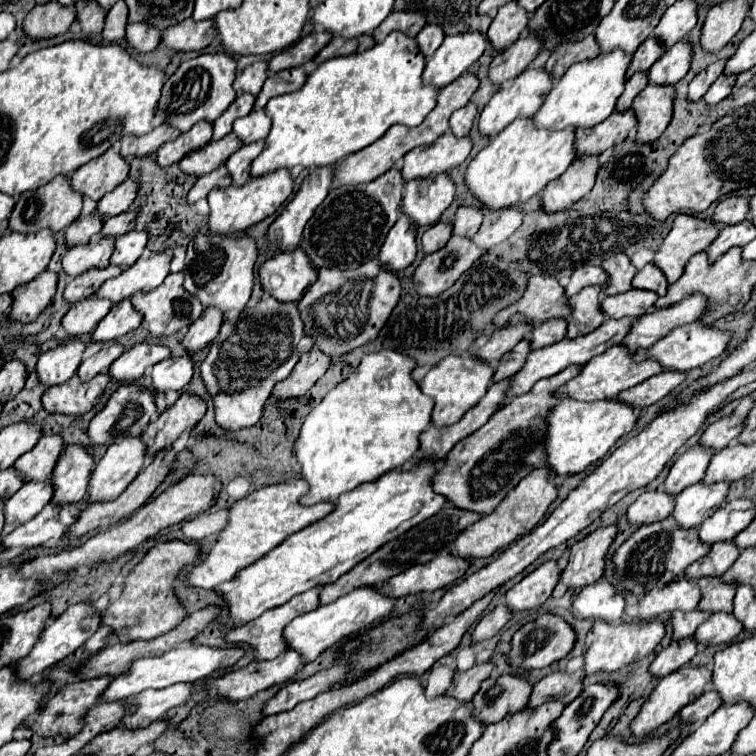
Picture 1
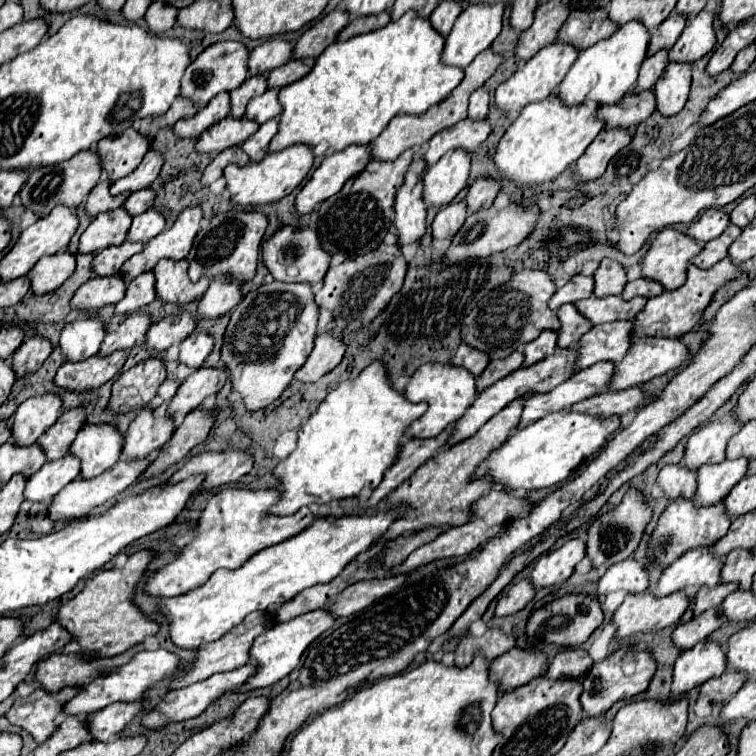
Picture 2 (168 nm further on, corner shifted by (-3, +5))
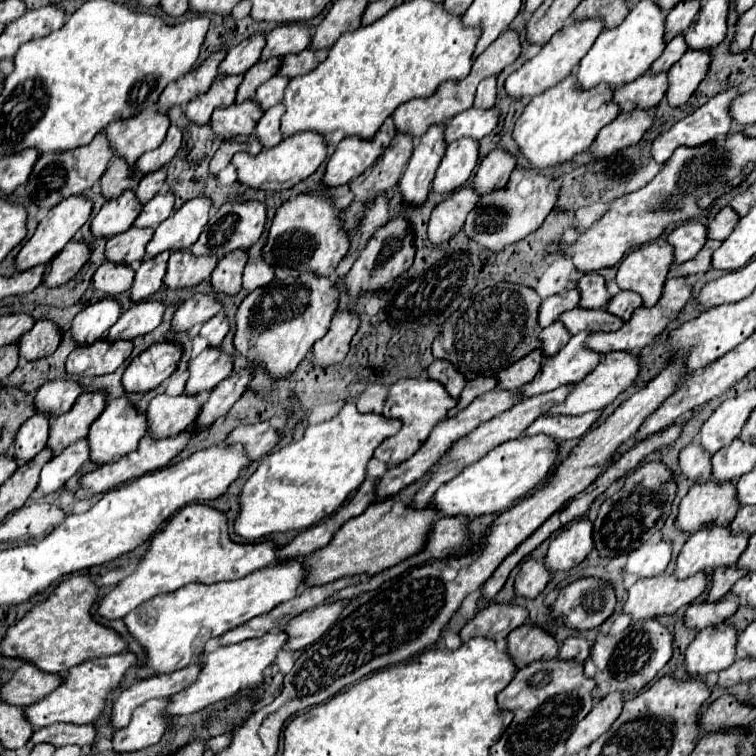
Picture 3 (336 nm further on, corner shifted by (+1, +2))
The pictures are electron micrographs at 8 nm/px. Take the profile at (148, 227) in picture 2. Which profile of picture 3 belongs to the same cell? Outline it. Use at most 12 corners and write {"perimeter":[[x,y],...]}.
{"perimeter":[[164,189],[144,205],[134,221],[158,227],[174,209],[172,191]]}

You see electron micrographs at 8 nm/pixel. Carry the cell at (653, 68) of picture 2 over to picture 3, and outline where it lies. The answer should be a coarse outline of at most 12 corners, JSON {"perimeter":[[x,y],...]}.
{"perimeter":[[684,35],[666,45],[650,73],[668,71],[686,51]]}

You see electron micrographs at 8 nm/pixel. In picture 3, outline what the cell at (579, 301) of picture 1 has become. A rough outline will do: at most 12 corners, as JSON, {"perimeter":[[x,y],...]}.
{"perimeter":[[562,321],[540,331],[540,351],[550,357],[566,343]]}

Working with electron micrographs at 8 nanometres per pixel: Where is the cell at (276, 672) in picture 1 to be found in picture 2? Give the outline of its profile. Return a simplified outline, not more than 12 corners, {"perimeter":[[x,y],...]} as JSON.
{"perimeter":[[258,664],[170,690],[142,718],[148,728],[194,718],[246,684]]}

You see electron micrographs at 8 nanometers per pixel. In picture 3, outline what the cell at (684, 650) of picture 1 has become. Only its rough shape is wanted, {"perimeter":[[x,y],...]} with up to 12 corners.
{"perimeter":[[738,597],[692,603],[686,625],[706,629],[724,623],[738,609]]}

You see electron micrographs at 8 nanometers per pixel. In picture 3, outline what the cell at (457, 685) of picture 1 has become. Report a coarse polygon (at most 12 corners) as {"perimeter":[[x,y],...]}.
{"perimeter":[[490,603],[460,637],[502,641],[526,619],[526,607]]}

